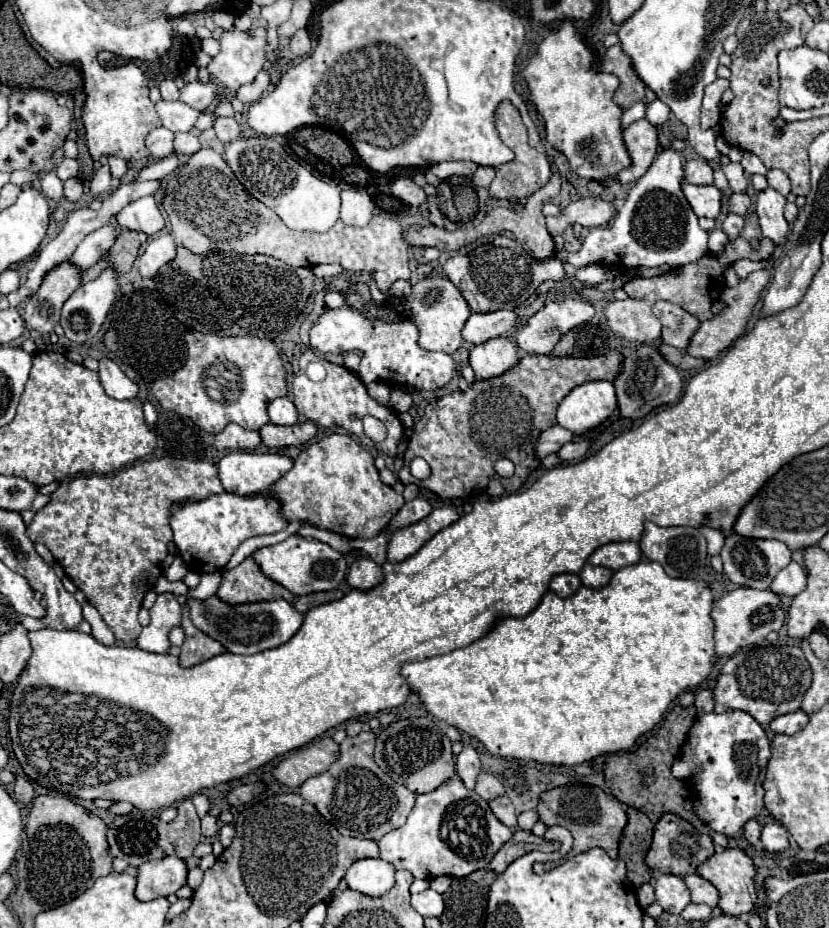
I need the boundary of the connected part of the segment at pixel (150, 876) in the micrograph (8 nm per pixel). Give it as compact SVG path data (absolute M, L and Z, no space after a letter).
M165 856L161 860L145 862L137 868L135 898L149 902L161 896L177 892L187 882L187 866L177 856Z

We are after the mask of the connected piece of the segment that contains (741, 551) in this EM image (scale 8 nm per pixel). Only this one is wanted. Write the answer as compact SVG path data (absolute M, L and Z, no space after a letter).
M729 534L721 550L721 560L723 560L723 572L733 584L765 590L771 586L777 572L791 562L791 550L777 540L757 540L757 538L741 538L739 534Z

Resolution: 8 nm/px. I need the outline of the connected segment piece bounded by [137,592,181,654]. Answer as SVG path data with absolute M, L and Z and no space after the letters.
M171 592L159 594L153 608L149 610L151 622L143 628L141 636L137 638L137 646L147 652L163 654L169 650L169 630L181 624L181 604Z

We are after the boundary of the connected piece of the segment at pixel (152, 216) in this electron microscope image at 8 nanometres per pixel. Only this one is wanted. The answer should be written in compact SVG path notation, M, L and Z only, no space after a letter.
M145 196L135 202L129 202L121 212L115 214L115 220L121 228L145 232L147 236L157 234L165 226L165 220L153 196Z

